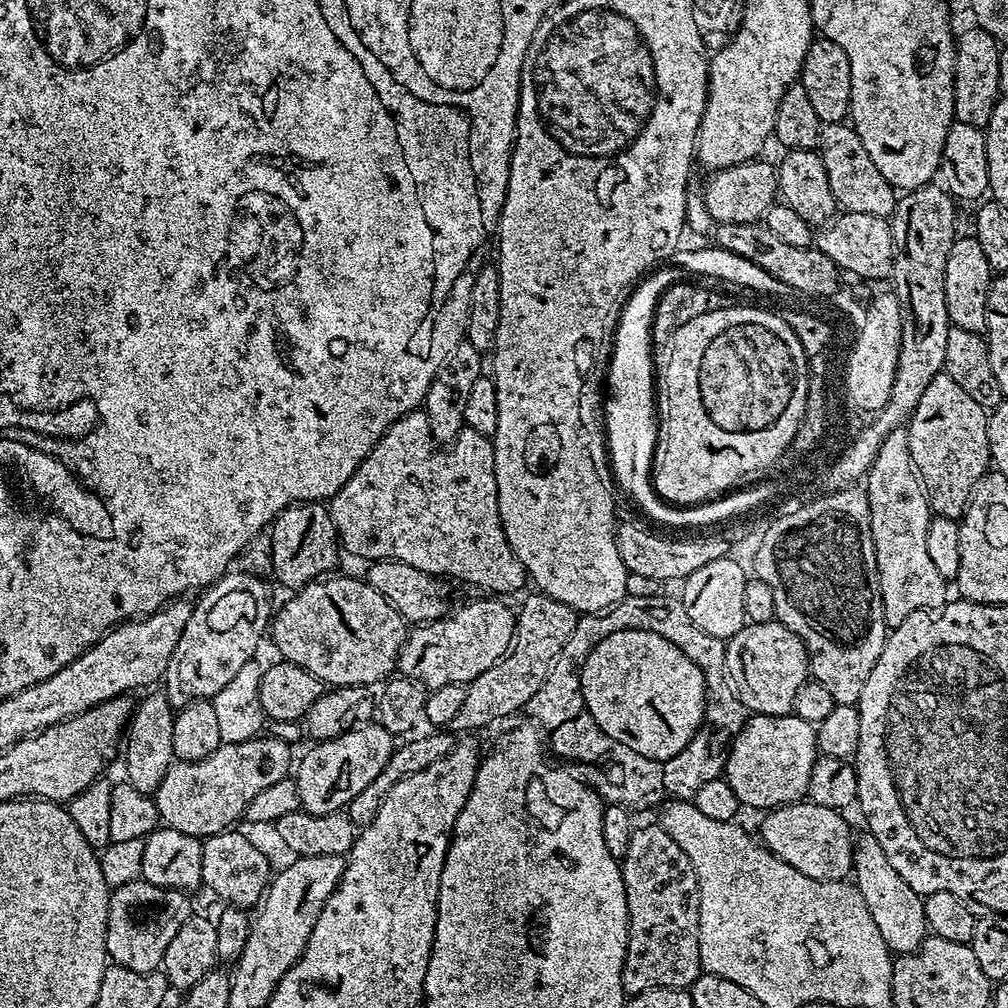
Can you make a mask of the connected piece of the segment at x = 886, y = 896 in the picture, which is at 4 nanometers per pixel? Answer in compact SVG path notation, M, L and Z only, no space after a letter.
M870 834L857 835L854 840L854 883L866 906L878 932L886 942L888 951L893 954L917 952L923 947L930 935L929 924L924 909L925 897L920 896L906 882L902 882L902 874L890 866L890 858L886 858L886 850Z

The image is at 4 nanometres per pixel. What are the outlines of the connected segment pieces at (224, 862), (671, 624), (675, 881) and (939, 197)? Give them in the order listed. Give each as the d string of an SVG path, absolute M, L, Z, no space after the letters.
M236 831L219 832L203 841L203 883L209 884L213 894L225 900L225 905L252 910L252 907L255 909L263 901L268 886L274 879L274 867L268 861L267 854L254 841L247 840L242 833Z
M663 592L648 593L646 595L628 595L614 607L604 613L589 613L581 615L574 628L574 633L563 647L562 654L555 660L552 675L538 694L534 694L524 709L537 725L544 725L548 730L554 730L565 722L585 713L585 698L581 690L581 670L586 658L593 653L598 643L614 633L624 629L642 629L655 632L657 636L674 642L676 646L692 661L706 658L704 636L692 626L694 620L690 618L689 610L683 600L667 597Z
M659 826L637 827L622 861L628 902L628 953L624 959L624 991L629 997L651 988L691 989L702 974L700 966L700 883L692 859L668 831Z
M936 187L917 188L909 195L912 197L908 200L908 225L904 228L902 252L903 255L904 252L908 255L908 277L904 284L908 287L906 308L910 313L911 324L902 345L895 388L883 412L870 424L875 430L870 440L878 448L895 433L892 431L899 424L909 423L922 398L920 388L925 388L924 384L930 386L933 378L944 371L940 356L946 356L946 338L950 327L944 293L944 271L948 255L952 253L952 243L958 238L958 231L956 232L956 204L950 193Z

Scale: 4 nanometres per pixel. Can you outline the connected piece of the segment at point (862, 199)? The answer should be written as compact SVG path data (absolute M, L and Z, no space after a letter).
M838 123L836 125L829 125L826 128L826 132L822 134L822 140L824 136L824 142L822 146L820 146L820 153L821 156L824 160L824 164L827 167L827 174L828 177L830 178L830 186L832 193L835 194L836 196L836 201L837 203L847 212L852 212L852 213L862 213L862 214L873 214L875 217L882 217L882 218L888 218L891 217L891 213L895 210L896 208L896 196L898 196L897 191L892 187L892 184L889 183L889 181L885 178L883 174L881 174L881 170L877 168L876 164L874 164L874 160L870 158L869 151L866 150L865 143L862 142L861 136L856 132L855 127L852 127L851 125L848 124L843 124L843 123Z

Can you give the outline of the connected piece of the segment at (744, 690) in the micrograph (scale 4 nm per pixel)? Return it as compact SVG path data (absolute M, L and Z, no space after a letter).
M779 619L761 624L749 623L737 635L727 641L728 675L738 693L740 701L748 708L749 713L761 716L787 716L792 712L796 695L802 686L810 680L810 657L804 639L794 630L780 623Z

